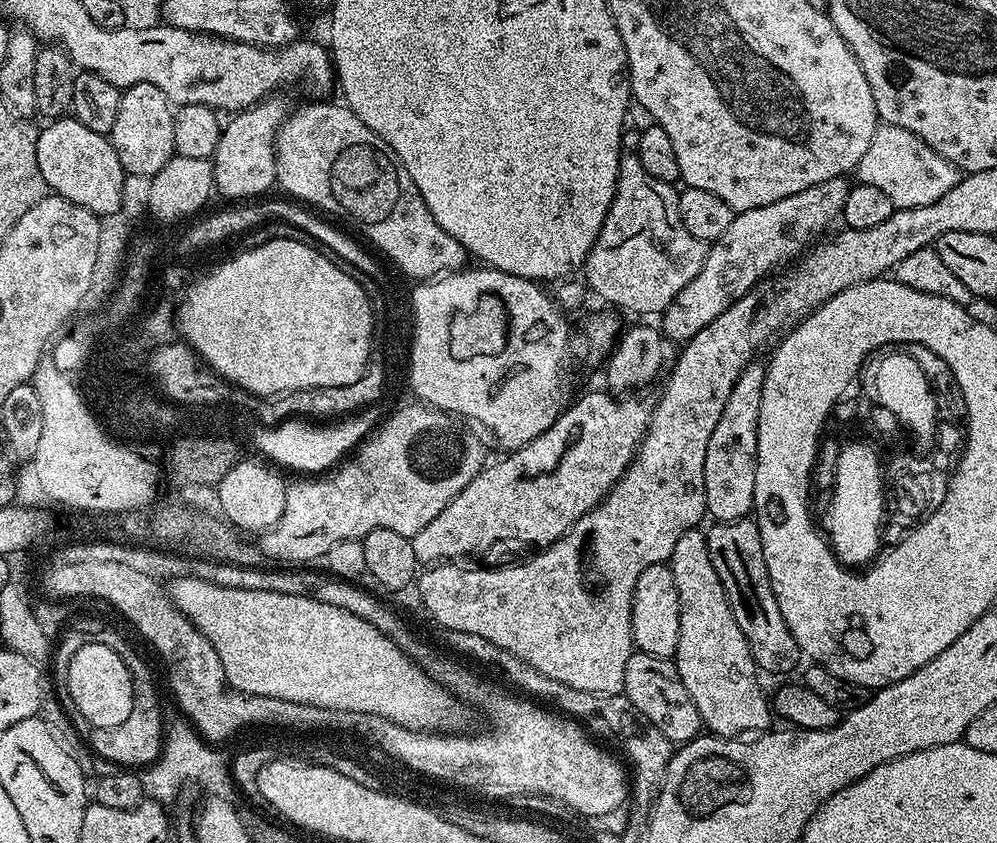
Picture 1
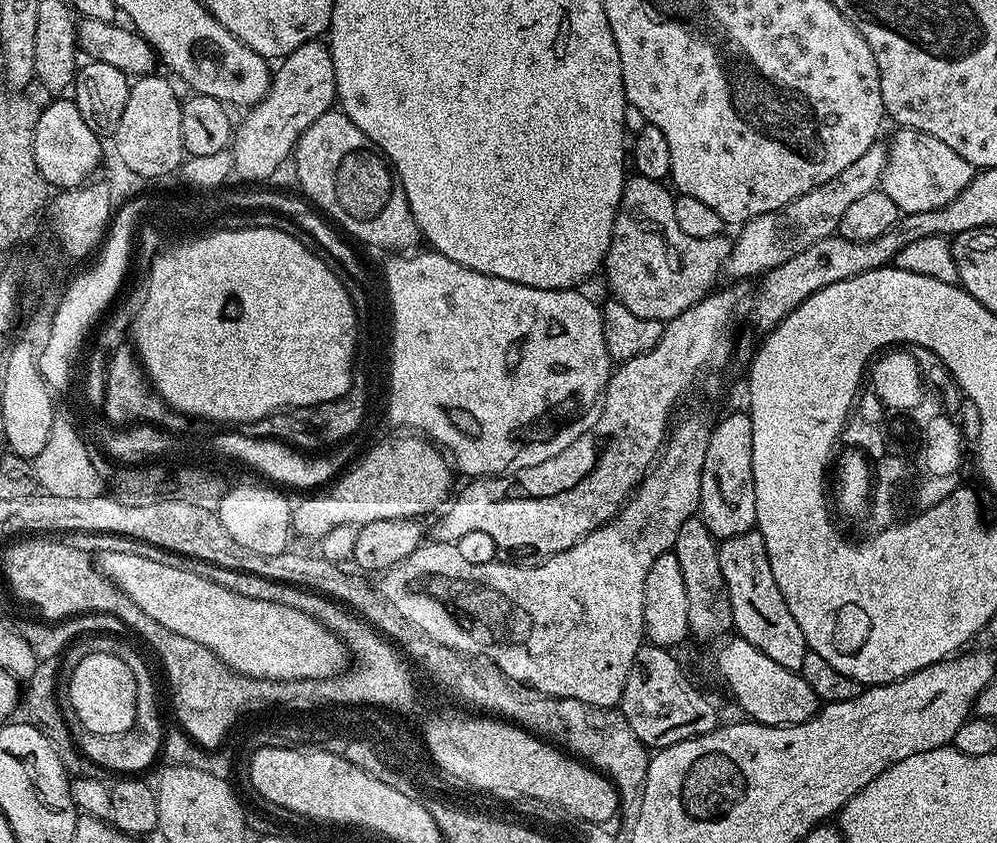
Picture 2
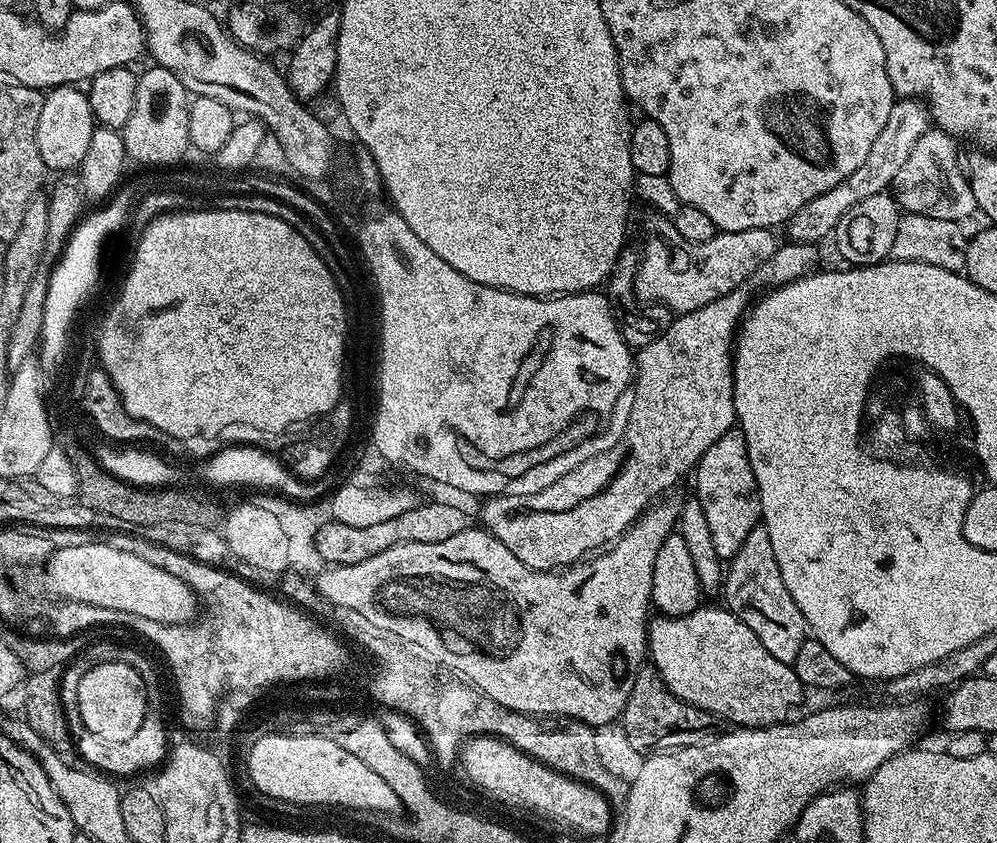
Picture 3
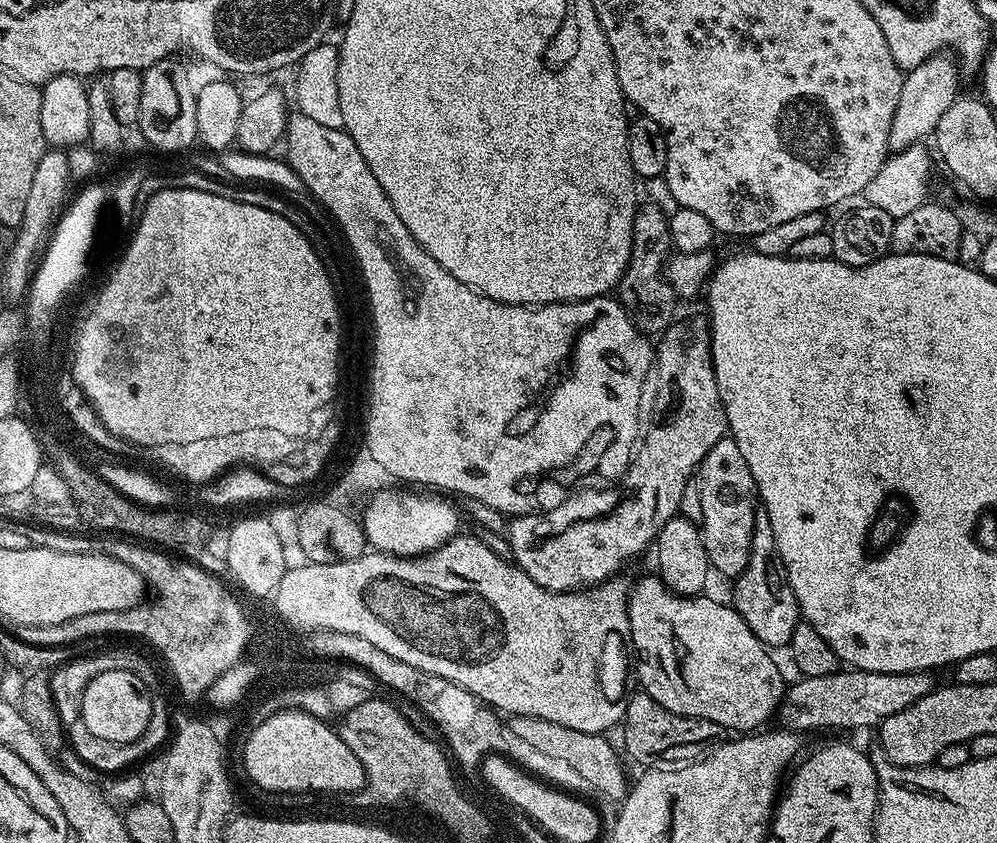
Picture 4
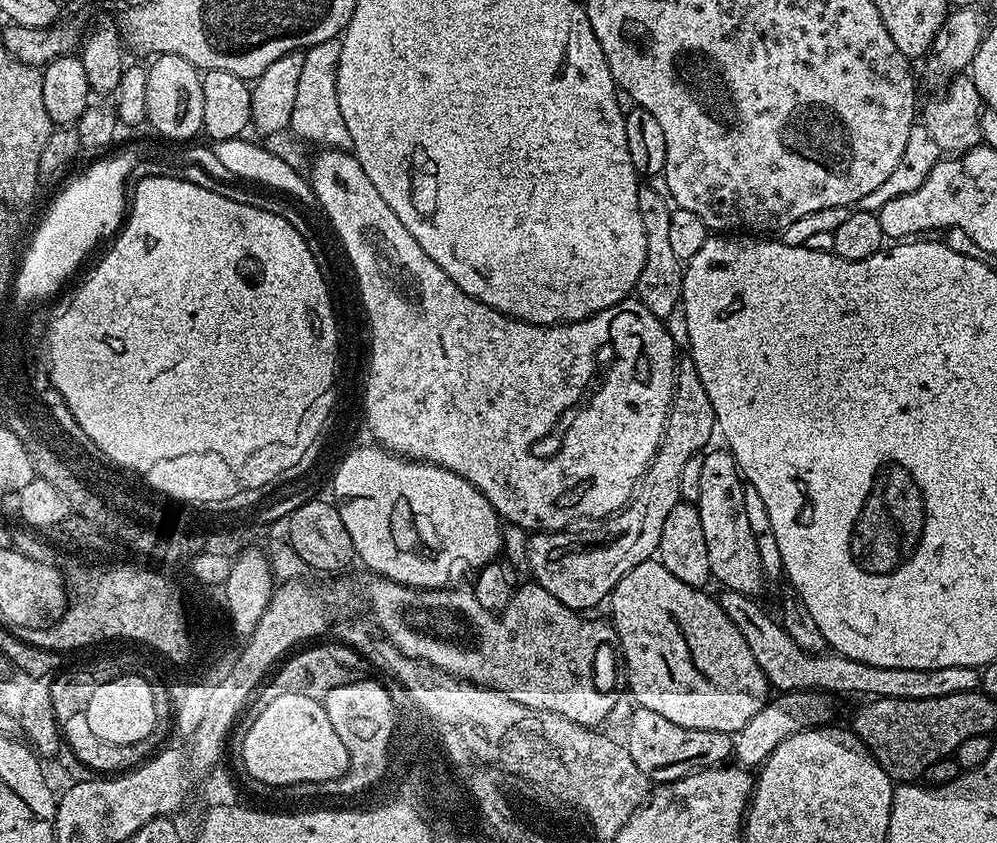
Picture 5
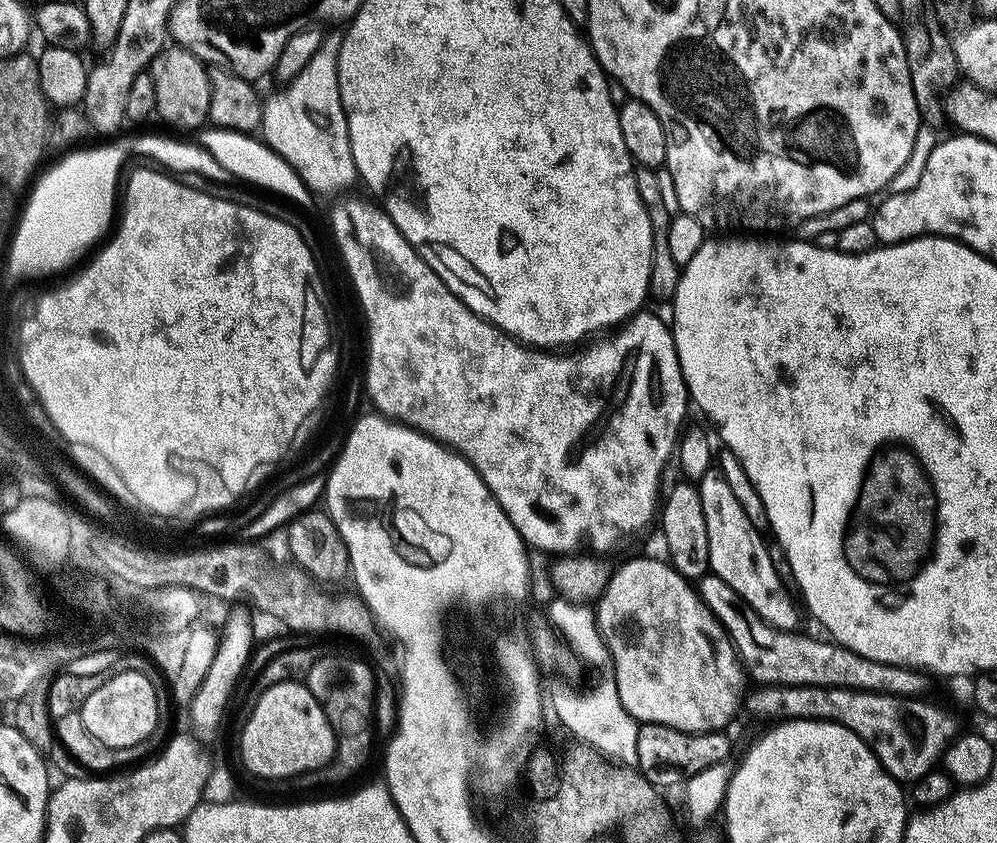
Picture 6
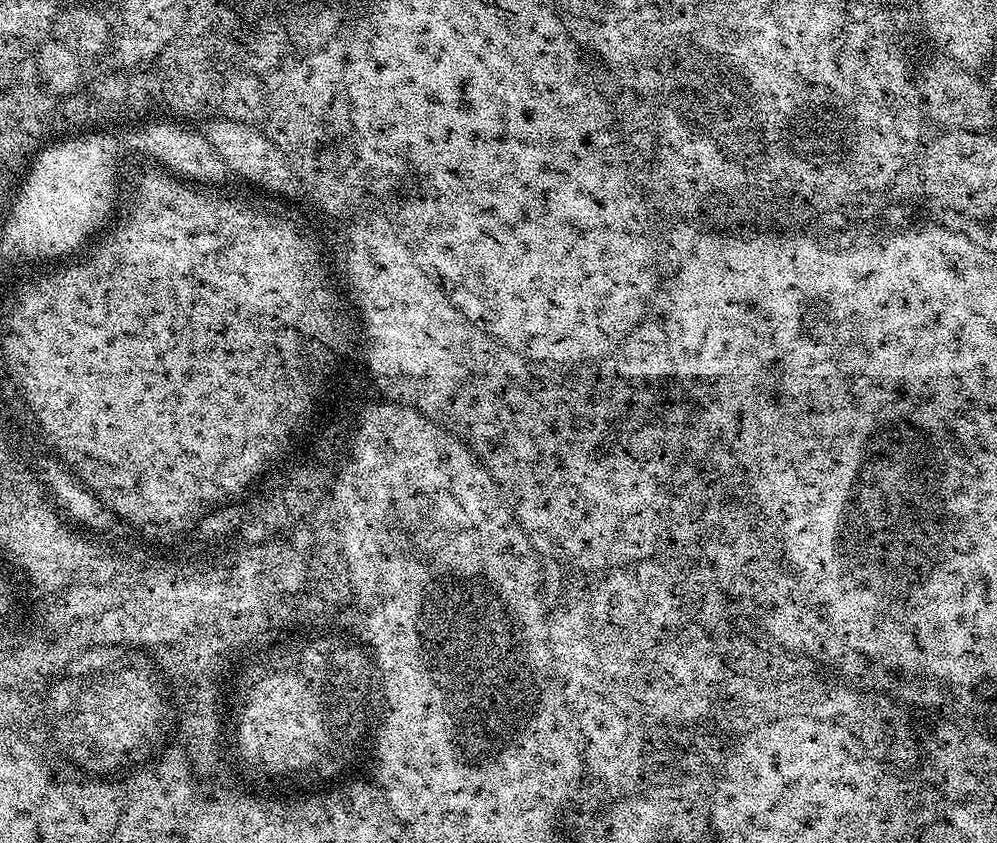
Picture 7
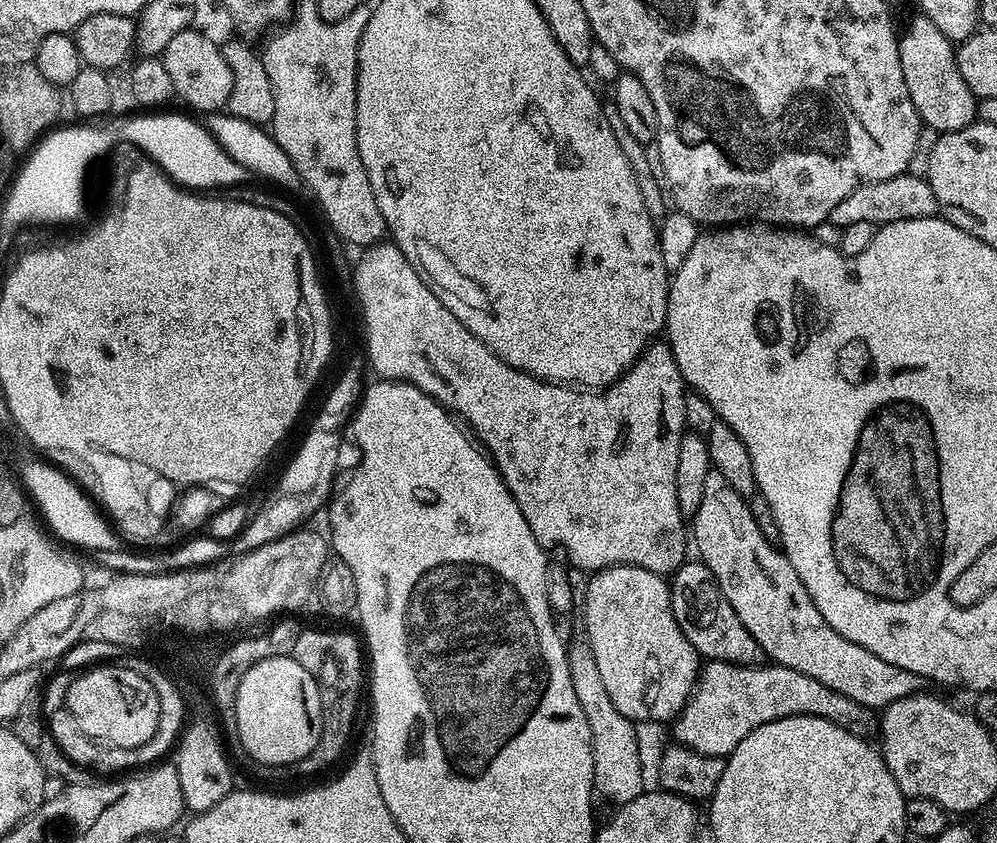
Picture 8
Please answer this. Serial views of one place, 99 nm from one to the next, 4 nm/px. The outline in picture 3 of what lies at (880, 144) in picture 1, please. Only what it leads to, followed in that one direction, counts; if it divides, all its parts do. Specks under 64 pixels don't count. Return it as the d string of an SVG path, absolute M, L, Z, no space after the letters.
M935 126L929 127L928 132L918 138L902 170L898 170L892 179L891 191L905 213L964 222L974 212L972 191L962 167L962 152L960 156L956 147L958 144L954 137Z

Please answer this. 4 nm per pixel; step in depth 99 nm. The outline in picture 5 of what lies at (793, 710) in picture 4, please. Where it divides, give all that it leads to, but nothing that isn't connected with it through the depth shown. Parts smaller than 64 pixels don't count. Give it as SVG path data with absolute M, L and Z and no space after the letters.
M815 690L806 692L781 692L773 695L768 703L742 726L742 730L734 733L732 738L732 755L735 763L739 767L749 770L755 769L763 764L766 757L775 750L786 738L794 734L804 732L807 728L818 728L828 726L832 720L832 700L831 695Z

